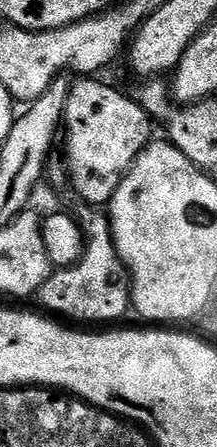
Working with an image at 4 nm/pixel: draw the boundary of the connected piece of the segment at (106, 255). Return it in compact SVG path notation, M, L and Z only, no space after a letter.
M107 215L97 218L96 237L87 241L83 258L72 268L55 269L52 277L40 287L39 300L42 307L57 312L52 313L57 317L85 320L88 326L108 326L111 320L120 320L130 312L132 281L112 240L112 226Z

